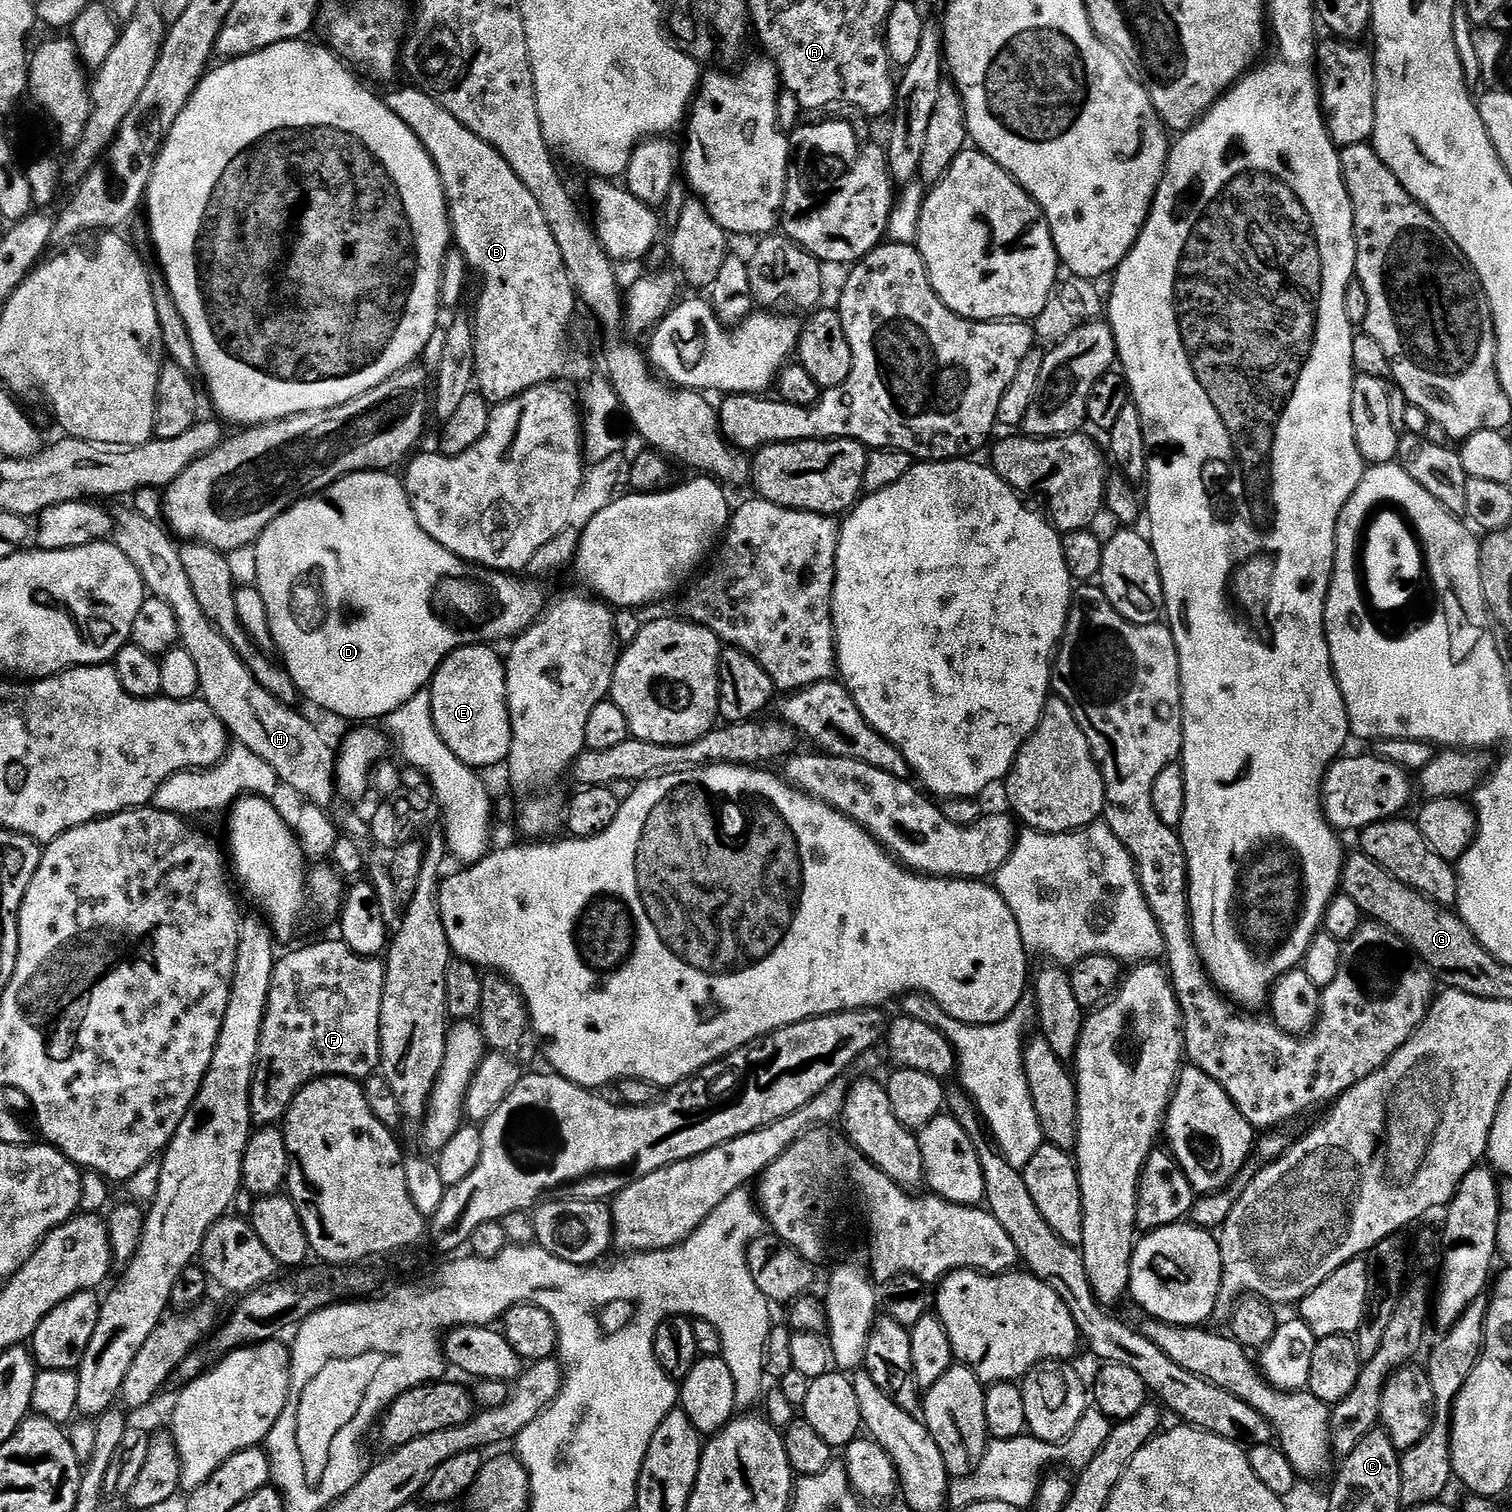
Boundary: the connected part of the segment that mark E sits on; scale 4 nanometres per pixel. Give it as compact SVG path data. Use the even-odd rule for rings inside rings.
M484 642L466 644L456 648L440 664L440 669L432 676L432 721L446 746L464 764L477 770L485 770L491 764L503 765L510 754L512 745L512 723L508 713L508 691L506 690L506 664L495 652L495 647Z

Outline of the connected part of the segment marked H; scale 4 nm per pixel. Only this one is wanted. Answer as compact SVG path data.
M128 510L128 512L116 512L114 516L114 523L112 526L112 532L110 535L111 543L118 546L118 550L122 550L122 554L126 554L126 558L130 558L130 562L134 562L134 570L138 570L138 574L142 578L145 589L155 599L166 602L166 606L170 606L170 610L174 614L176 619L176 631L178 633L179 643L182 648L189 652L190 658L194 660L195 669L198 670L198 682L200 683L199 695L204 701L210 706L210 710L214 710L214 714L222 723L224 727L228 729L228 735L239 747L245 748L246 750L254 750L254 754L258 754L258 758L262 758L262 762L270 762L270 766L275 770L276 775L280 778L281 784L289 784L292 786L298 794L300 794L304 800L308 801L309 804L316 805L320 809L327 809L329 807L328 803L332 799L336 800L338 793L336 788L336 764L337 764L337 753L333 751L330 746L326 746L321 736L318 735L317 731L314 730L314 726L310 724L301 716L301 713L297 711L295 707L283 704L278 698L274 698L274 694L270 694L267 690L257 682L254 678L254 674L250 674L250 670L242 662L242 658L236 653L235 650L230 646L230 642L226 642L226 638L221 632L210 622L210 618L206 618L206 614L202 610L202 606L198 606L198 597L194 594L194 586L190 586L190 578L186 578L186 569L182 567L182 558L180 557L180 549L178 547L177 541L173 539L170 535L169 529L165 527L159 519L151 520L150 517L146 516L143 511Z

